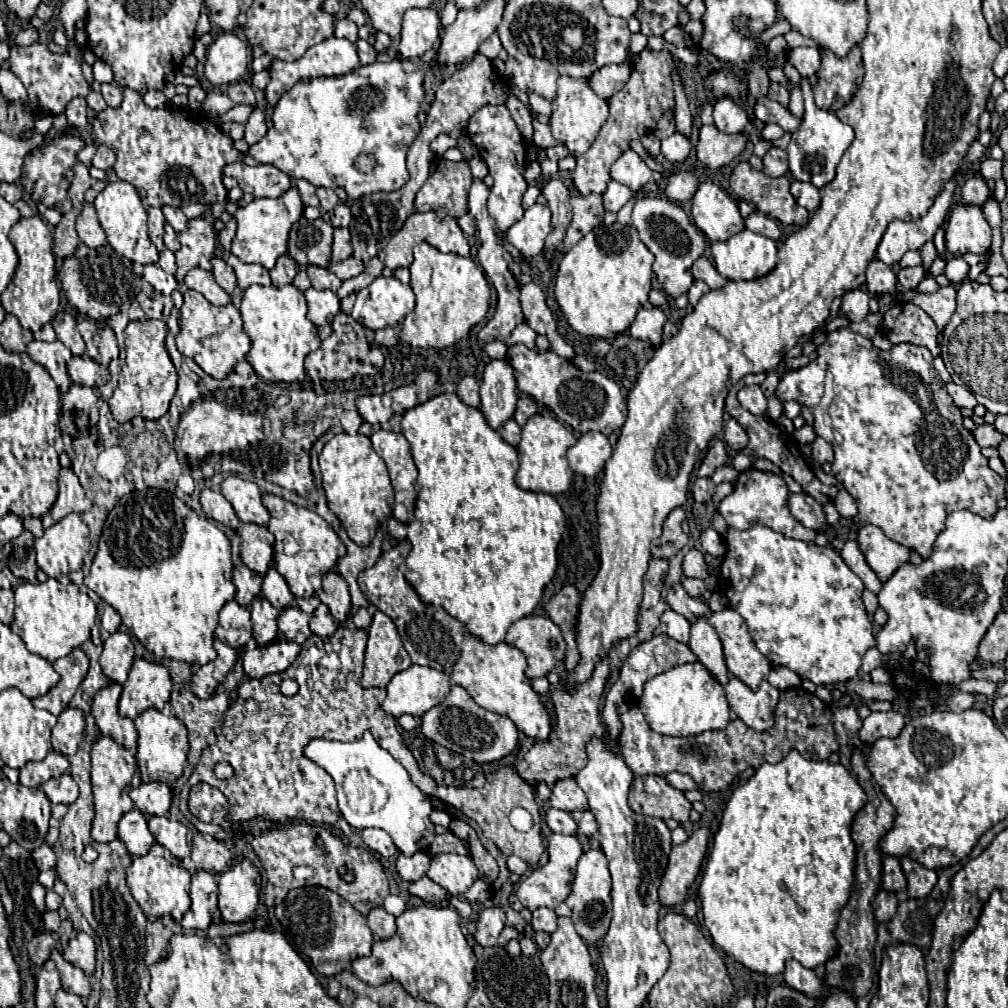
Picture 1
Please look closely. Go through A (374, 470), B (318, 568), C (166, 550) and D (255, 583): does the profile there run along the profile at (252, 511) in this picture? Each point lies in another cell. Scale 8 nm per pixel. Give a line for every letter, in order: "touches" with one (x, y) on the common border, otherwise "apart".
A: apart
B: touches (265, 508)
C: apart
D: apart

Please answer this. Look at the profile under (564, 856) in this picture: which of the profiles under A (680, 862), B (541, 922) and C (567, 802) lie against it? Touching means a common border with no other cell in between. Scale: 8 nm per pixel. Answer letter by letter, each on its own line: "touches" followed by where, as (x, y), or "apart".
A: apart
B: touches (543, 906)
C: apart

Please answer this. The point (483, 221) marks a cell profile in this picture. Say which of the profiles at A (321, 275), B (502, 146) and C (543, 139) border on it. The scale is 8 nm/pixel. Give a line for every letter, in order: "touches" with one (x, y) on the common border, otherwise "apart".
A: apart
B: touches (491, 215)
C: apart

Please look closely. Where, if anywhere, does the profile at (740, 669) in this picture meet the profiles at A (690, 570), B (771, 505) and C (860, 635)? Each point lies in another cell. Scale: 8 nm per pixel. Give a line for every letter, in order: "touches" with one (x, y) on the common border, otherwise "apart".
A: apart
B: apart
C: touches (751, 635)

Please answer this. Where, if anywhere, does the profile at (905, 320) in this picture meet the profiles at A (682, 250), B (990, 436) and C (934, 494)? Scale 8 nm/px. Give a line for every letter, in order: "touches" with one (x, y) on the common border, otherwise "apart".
A: apart
B: apart
C: touches (916, 344)

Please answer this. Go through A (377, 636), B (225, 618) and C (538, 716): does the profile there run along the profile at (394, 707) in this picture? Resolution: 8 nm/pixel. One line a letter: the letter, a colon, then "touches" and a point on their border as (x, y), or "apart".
A: touches (397, 672)
B: apart
C: touches (436, 669)

